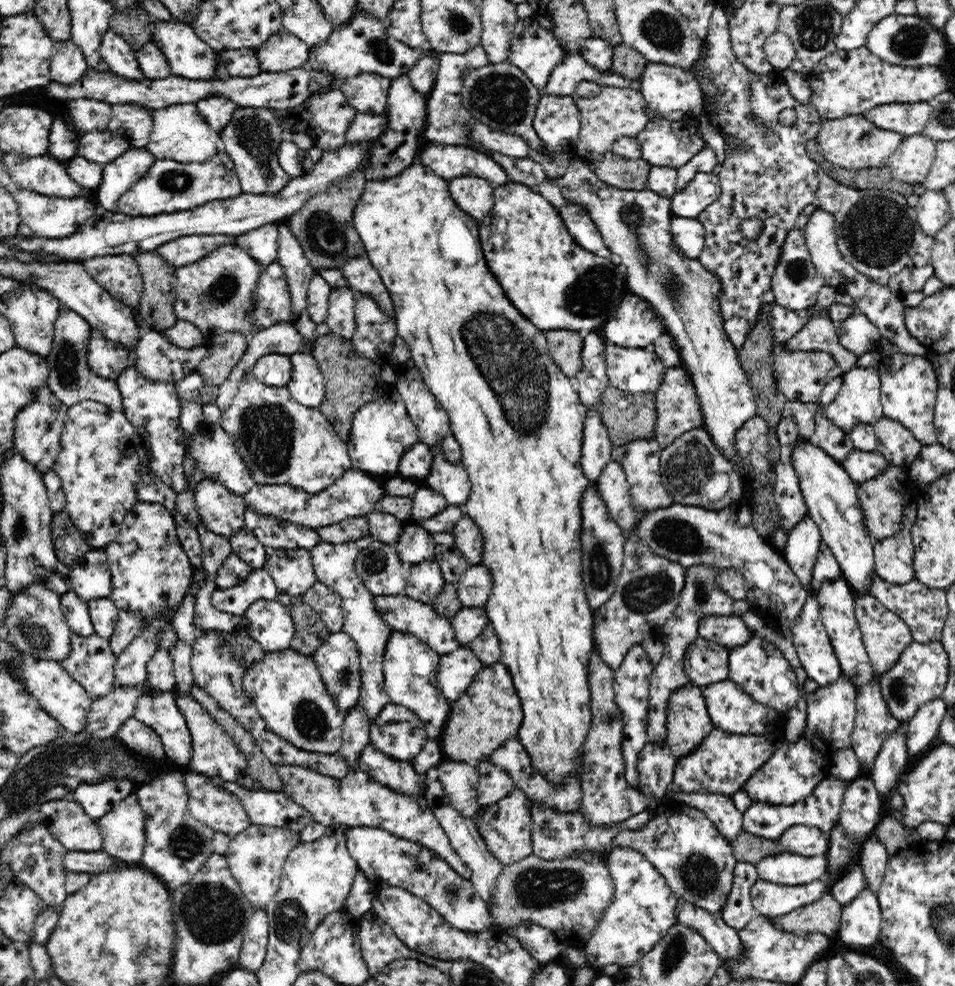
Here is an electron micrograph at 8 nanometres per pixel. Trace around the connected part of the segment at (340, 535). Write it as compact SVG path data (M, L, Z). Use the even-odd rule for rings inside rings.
M367 515L344 518L336 524L330 526L320 526L314 529L320 535L320 542L332 544L344 544L364 538L369 534L369 522Z

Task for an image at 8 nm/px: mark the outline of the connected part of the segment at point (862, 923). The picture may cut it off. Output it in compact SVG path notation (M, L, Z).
M864 889L842 909L833 940L840 941L846 950L865 951L878 942L880 932L878 897L870 889Z

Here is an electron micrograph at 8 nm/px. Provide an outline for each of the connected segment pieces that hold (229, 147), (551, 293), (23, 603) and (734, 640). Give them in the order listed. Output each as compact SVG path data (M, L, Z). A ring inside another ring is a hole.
M236 106L230 122L226 122L226 126L222 126L216 133L219 143L222 143L221 150L230 157L230 162L234 163L234 172L238 175L243 192L254 195L265 192L277 194L291 179L286 171L282 172L276 159L280 143L287 135L276 109Z
M504 183L493 188L494 207L480 222L480 242L488 268L502 284L510 302L536 328L546 331L566 330L598 332L614 316L622 298L630 292L625 273L618 261L600 258L583 250L568 233L554 206L538 191L518 183Z
M34 583L25 592L13 594L5 620L9 628L7 640L13 642L22 653L35 659L60 663L70 654L72 633L60 606L60 597L42 583Z
M734 614L702 616L698 620L696 631L698 631L698 636L724 645L727 648L742 646L752 636L752 631L746 627L740 616Z

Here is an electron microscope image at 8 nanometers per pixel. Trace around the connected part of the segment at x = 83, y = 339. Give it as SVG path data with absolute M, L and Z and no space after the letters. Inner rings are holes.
M64 308L55 324L51 351L44 361L48 365L46 387L52 396L65 407L74 406L82 401L101 402L112 410L122 411L122 397L116 381L98 376L87 363L88 344L91 338L91 327L82 316Z

